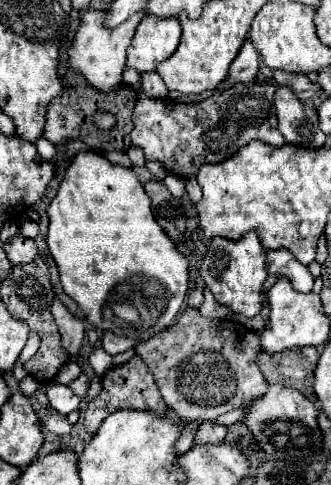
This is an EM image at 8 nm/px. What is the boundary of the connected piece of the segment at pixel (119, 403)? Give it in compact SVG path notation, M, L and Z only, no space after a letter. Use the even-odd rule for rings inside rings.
M132 356L126 364L110 368L102 378L102 392L88 402L88 408L84 412L84 426L90 434L94 434L100 426L100 422L110 414L110 410L122 410L122 408L138 408L138 410L152 410L156 414L166 412L166 404L158 392L158 386L154 384L154 378L144 364L140 356Z

